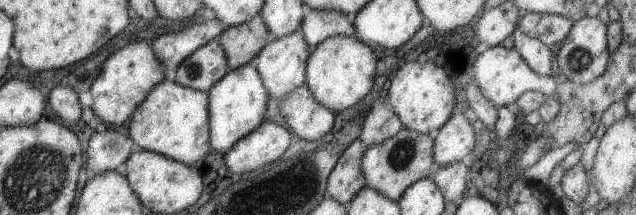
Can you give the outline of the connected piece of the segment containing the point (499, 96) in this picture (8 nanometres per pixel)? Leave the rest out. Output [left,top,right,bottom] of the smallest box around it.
[471,45,558,109]

